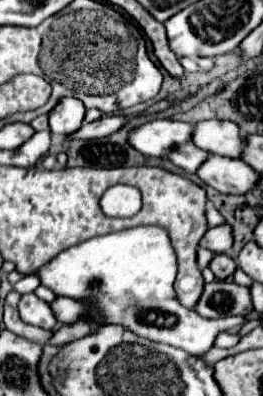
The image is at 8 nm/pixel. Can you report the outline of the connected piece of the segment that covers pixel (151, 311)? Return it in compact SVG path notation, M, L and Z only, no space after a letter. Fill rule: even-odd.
M152 225L92 237L68 251L62 251L36 275L40 277L41 284L57 296L92 299L106 317L106 323L124 325L140 337L180 347L190 355L202 357L214 347L216 337L226 331L226 327L244 324L242 316L204 319L196 311L178 303L172 287L176 279L176 255L168 243L166 231ZM92 281L100 281L100 285L92 289Z

